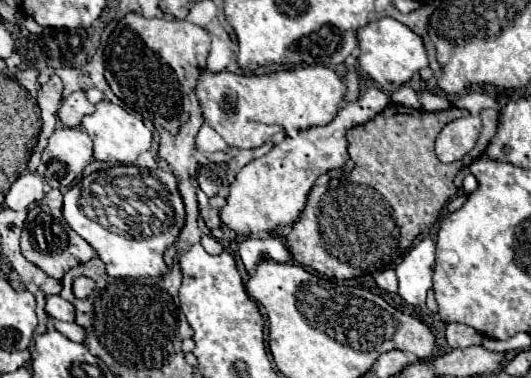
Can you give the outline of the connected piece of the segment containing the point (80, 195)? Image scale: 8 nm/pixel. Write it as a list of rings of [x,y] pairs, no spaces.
[[[111,166],[107,170],[91,172],[83,176],[63,194],[63,218],[65,222],[85,238],[105,262],[105,270],[113,278],[139,278],[161,276],[167,272],[163,254],[179,238],[181,226],[185,226],[185,206],[177,190],[177,176],[171,170],[147,170],[139,166]]]

